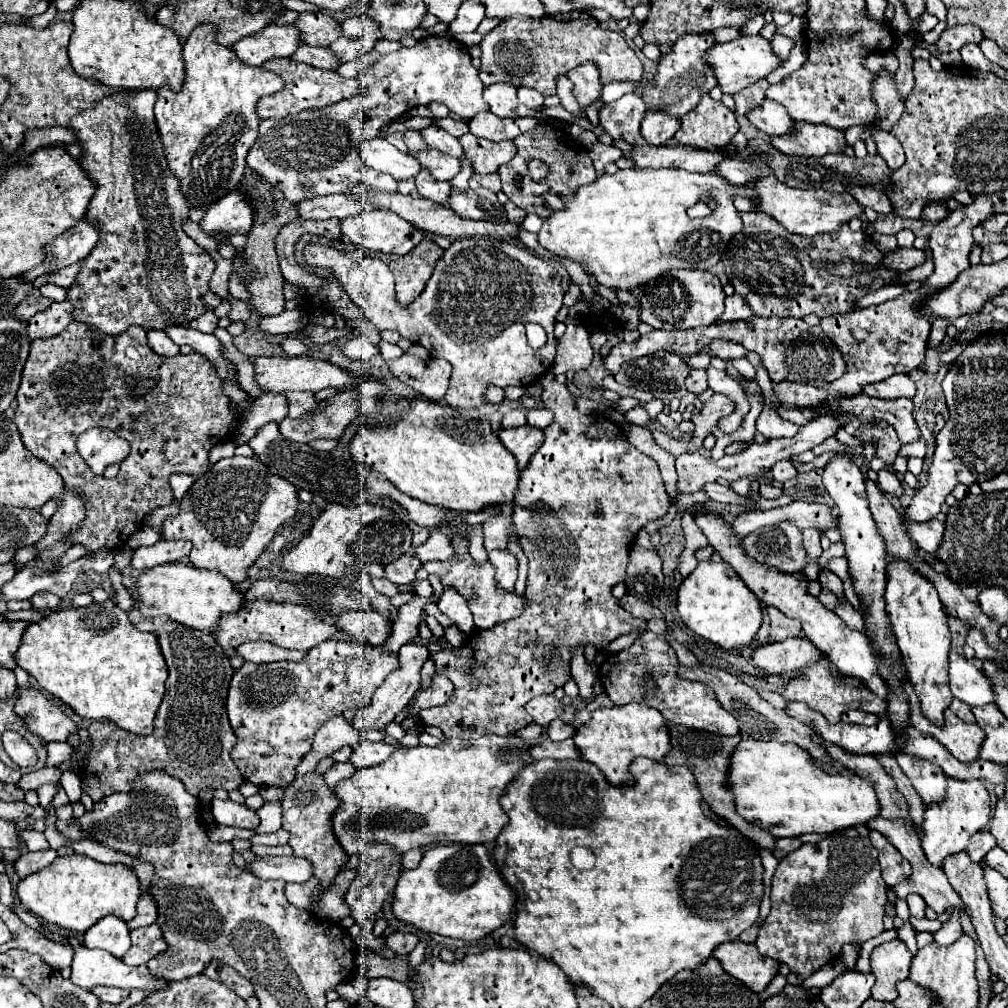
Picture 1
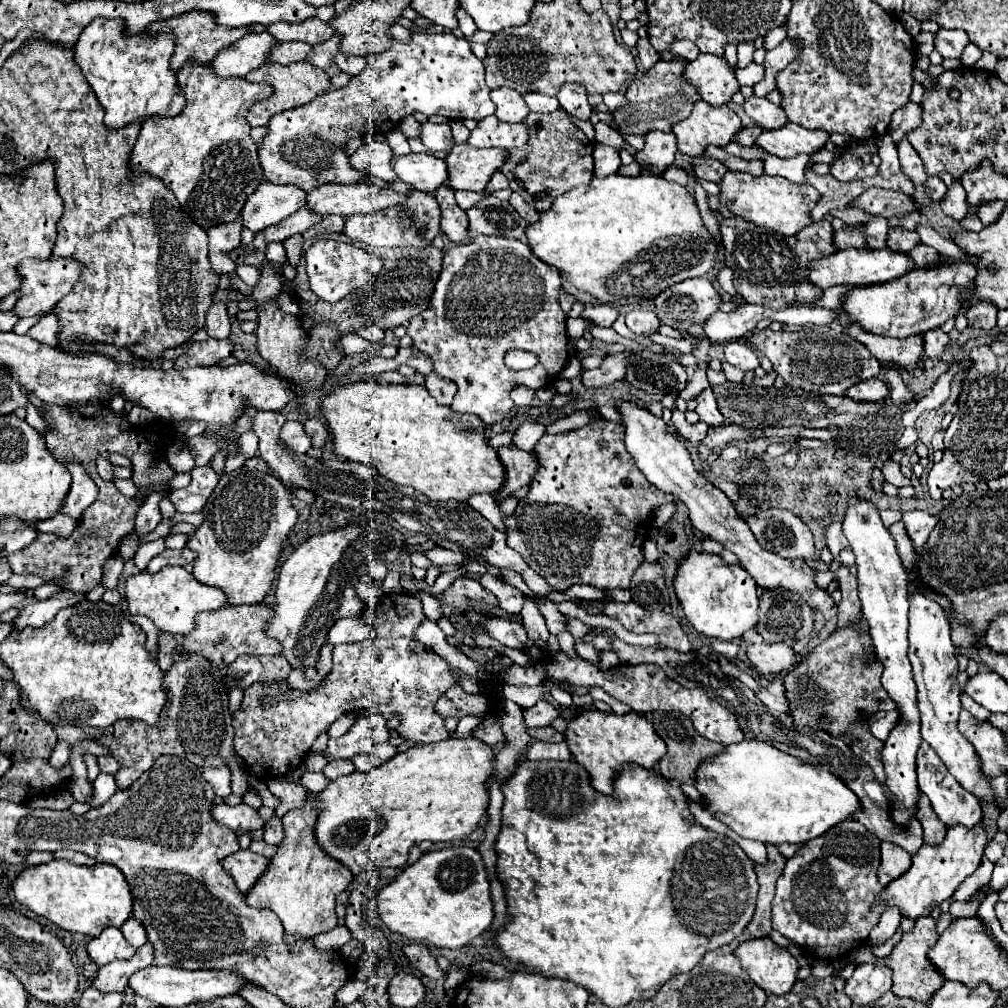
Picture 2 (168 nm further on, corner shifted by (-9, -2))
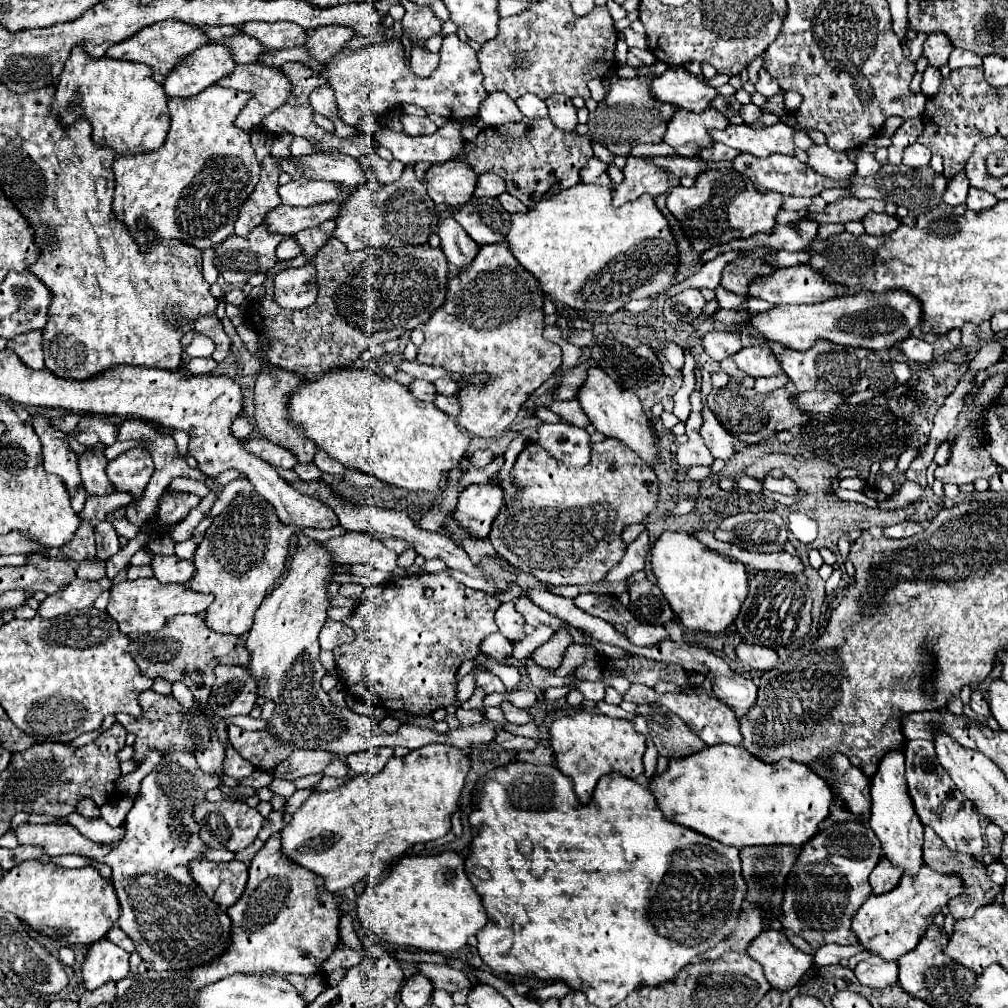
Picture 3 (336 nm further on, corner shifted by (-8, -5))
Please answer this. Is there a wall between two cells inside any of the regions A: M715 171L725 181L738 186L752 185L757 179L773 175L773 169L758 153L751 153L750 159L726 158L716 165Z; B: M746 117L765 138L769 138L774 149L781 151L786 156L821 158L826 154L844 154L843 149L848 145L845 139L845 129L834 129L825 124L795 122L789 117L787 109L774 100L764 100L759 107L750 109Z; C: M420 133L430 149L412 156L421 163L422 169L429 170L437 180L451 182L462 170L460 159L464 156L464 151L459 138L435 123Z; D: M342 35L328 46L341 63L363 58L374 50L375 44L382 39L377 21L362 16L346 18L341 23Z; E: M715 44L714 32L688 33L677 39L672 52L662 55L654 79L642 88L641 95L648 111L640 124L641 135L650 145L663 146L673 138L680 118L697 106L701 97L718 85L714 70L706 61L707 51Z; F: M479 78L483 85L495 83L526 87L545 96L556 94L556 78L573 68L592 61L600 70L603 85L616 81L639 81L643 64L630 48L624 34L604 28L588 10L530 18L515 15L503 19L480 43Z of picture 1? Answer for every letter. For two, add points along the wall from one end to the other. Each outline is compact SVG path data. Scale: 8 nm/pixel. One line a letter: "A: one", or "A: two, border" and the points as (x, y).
A: one
B: two, border (795, 122), (795, 134), (769, 138)
C: two, border (430, 149), (437, 149), (459, 159)
D: one
E: two, border (648, 109), (660, 109), (671, 116), (679, 118)
F: one

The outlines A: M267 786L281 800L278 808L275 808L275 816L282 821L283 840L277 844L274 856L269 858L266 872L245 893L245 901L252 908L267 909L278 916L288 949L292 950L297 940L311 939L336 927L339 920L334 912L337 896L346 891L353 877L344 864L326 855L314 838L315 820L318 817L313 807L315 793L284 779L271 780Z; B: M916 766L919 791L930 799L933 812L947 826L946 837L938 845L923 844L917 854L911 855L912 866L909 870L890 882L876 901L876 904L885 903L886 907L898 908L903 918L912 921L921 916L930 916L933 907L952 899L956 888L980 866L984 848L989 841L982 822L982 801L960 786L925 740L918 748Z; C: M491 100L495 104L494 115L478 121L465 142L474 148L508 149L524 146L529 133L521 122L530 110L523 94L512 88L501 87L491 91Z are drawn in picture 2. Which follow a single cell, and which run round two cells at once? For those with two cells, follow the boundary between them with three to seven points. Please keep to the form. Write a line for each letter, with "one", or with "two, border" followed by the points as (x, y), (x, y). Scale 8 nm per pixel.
A: two, border (311, 793), (302, 806), (291, 809), (281, 819)
B: two, border (981, 821), (974, 827), (966, 827), (960, 824), (947, 827)
C: two, border (493, 115), (502, 121), (520, 122)

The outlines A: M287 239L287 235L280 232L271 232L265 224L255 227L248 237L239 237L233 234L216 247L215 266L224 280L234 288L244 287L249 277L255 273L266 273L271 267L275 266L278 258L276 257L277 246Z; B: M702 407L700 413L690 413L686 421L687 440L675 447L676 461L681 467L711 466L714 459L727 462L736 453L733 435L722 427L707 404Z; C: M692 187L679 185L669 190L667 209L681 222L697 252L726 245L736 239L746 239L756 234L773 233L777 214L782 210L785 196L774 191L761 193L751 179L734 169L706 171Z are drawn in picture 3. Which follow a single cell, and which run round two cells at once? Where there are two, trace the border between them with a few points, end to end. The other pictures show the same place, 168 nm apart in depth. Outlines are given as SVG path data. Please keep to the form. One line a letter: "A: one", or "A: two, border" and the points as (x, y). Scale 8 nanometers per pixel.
A: one
B: two, border (700, 413), (699, 434), (704, 445), (714, 458)
C: one

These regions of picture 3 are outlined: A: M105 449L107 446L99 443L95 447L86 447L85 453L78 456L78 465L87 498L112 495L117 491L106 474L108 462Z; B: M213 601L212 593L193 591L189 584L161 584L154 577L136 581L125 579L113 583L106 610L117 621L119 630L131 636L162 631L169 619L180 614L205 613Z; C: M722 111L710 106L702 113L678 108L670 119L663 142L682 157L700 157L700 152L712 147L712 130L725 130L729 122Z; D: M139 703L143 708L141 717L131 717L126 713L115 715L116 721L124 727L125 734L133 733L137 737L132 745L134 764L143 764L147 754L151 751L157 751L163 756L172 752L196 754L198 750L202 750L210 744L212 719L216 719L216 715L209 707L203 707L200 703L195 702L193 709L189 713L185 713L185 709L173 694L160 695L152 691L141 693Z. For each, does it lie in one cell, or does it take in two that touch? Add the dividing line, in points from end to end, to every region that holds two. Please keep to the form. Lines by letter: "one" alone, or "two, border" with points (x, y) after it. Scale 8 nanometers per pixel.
A: one
B: one
C: one
D: one

